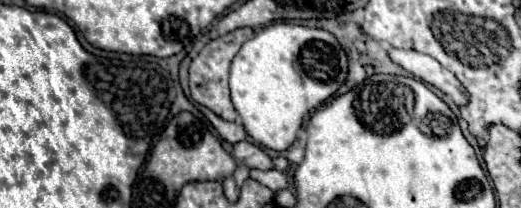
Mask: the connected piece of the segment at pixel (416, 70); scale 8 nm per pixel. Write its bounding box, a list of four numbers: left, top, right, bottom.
[391,49,469,107]

